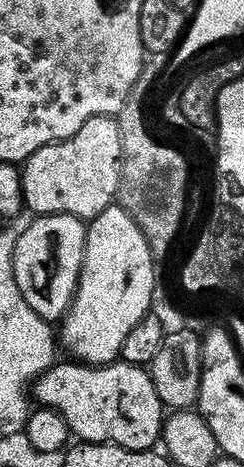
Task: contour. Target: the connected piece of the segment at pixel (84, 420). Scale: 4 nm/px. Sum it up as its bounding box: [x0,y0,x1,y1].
[29,361,155,451]

